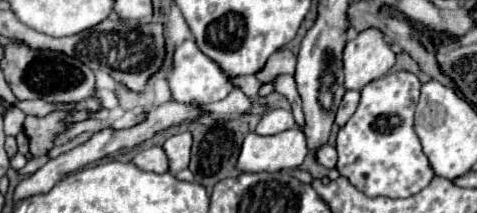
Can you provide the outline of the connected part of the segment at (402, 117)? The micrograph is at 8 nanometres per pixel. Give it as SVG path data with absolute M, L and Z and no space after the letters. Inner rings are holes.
M407 71L389 73L371 81L361 89L357 111L337 133L337 171L367 197L411 197L433 179L433 169L413 131L419 87L419 79Z

